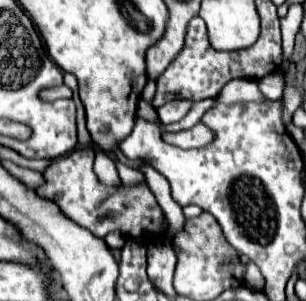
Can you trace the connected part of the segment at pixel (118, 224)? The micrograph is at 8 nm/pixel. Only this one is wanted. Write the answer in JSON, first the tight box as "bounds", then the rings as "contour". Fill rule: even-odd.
{"bounds":[36,148,164,238],"contour":[[[78,148],[66,156],[52,160],[52,164],[44,170],[44,184],[36,190],[42,198],[48,198],[60,206],[60,210],[80,224],[82,228],[90,230],[94,236],[106,236],[114,228],[122,230],[128,238],[156,238],[164,234],[164,212],[160,210],[156,196],[152,190],[140,182],[136,186],[106,186],[98,180],[92,170],[94,164],[94,150],[92,148]],[[106,212],[112,212],[112,220],[100,220]]]}

